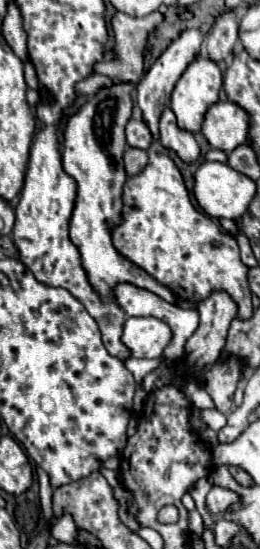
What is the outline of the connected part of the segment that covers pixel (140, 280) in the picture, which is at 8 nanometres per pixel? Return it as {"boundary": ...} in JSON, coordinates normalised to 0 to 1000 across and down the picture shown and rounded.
{"boundary":[[[438,148],[423,158],[392,158],[369,173],[331,180],[285,202],[246,231],[246,271],[238,271],[238,304],[254,319],[269,319],[292,337],[292,370],[269,399],[269,435],[300,450],[315,464],[315,486],[385,534],[385,541],[431,541],[438,519],[485,512],[523,523],[569,526],[623,541],[646,552],[677,552],[677,541],[623,515],[585,508],[554,490],[523,486],[492,472],[477,472],[438,450],[423,435],[423,413],[462,406],[469,381],[469,341],[485,330],[469,282],[485,275],[477,231],[508,213],[523,155],[500,148]]]}

